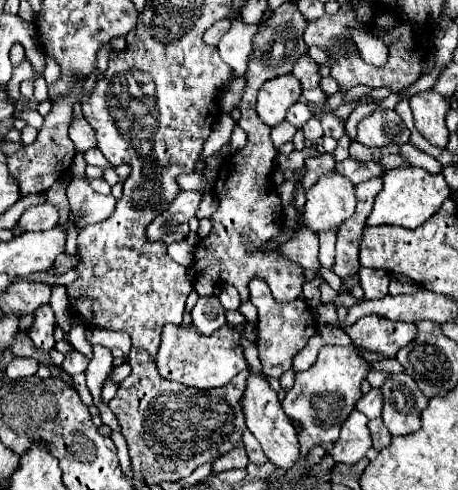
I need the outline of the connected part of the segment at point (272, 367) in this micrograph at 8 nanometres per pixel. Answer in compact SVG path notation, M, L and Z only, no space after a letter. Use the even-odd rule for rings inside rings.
M253 277L249 283L251 297L249 301L257 307L259 311L259 321L257 321L257 349L259 349L259 359L263 365L263 373L267 377L279 379L289 367L291 359L307 345L307 341L317 333L317 319L315 313L309 309L309 305L301 299L279 303L273 299L269 285L261 277Z

